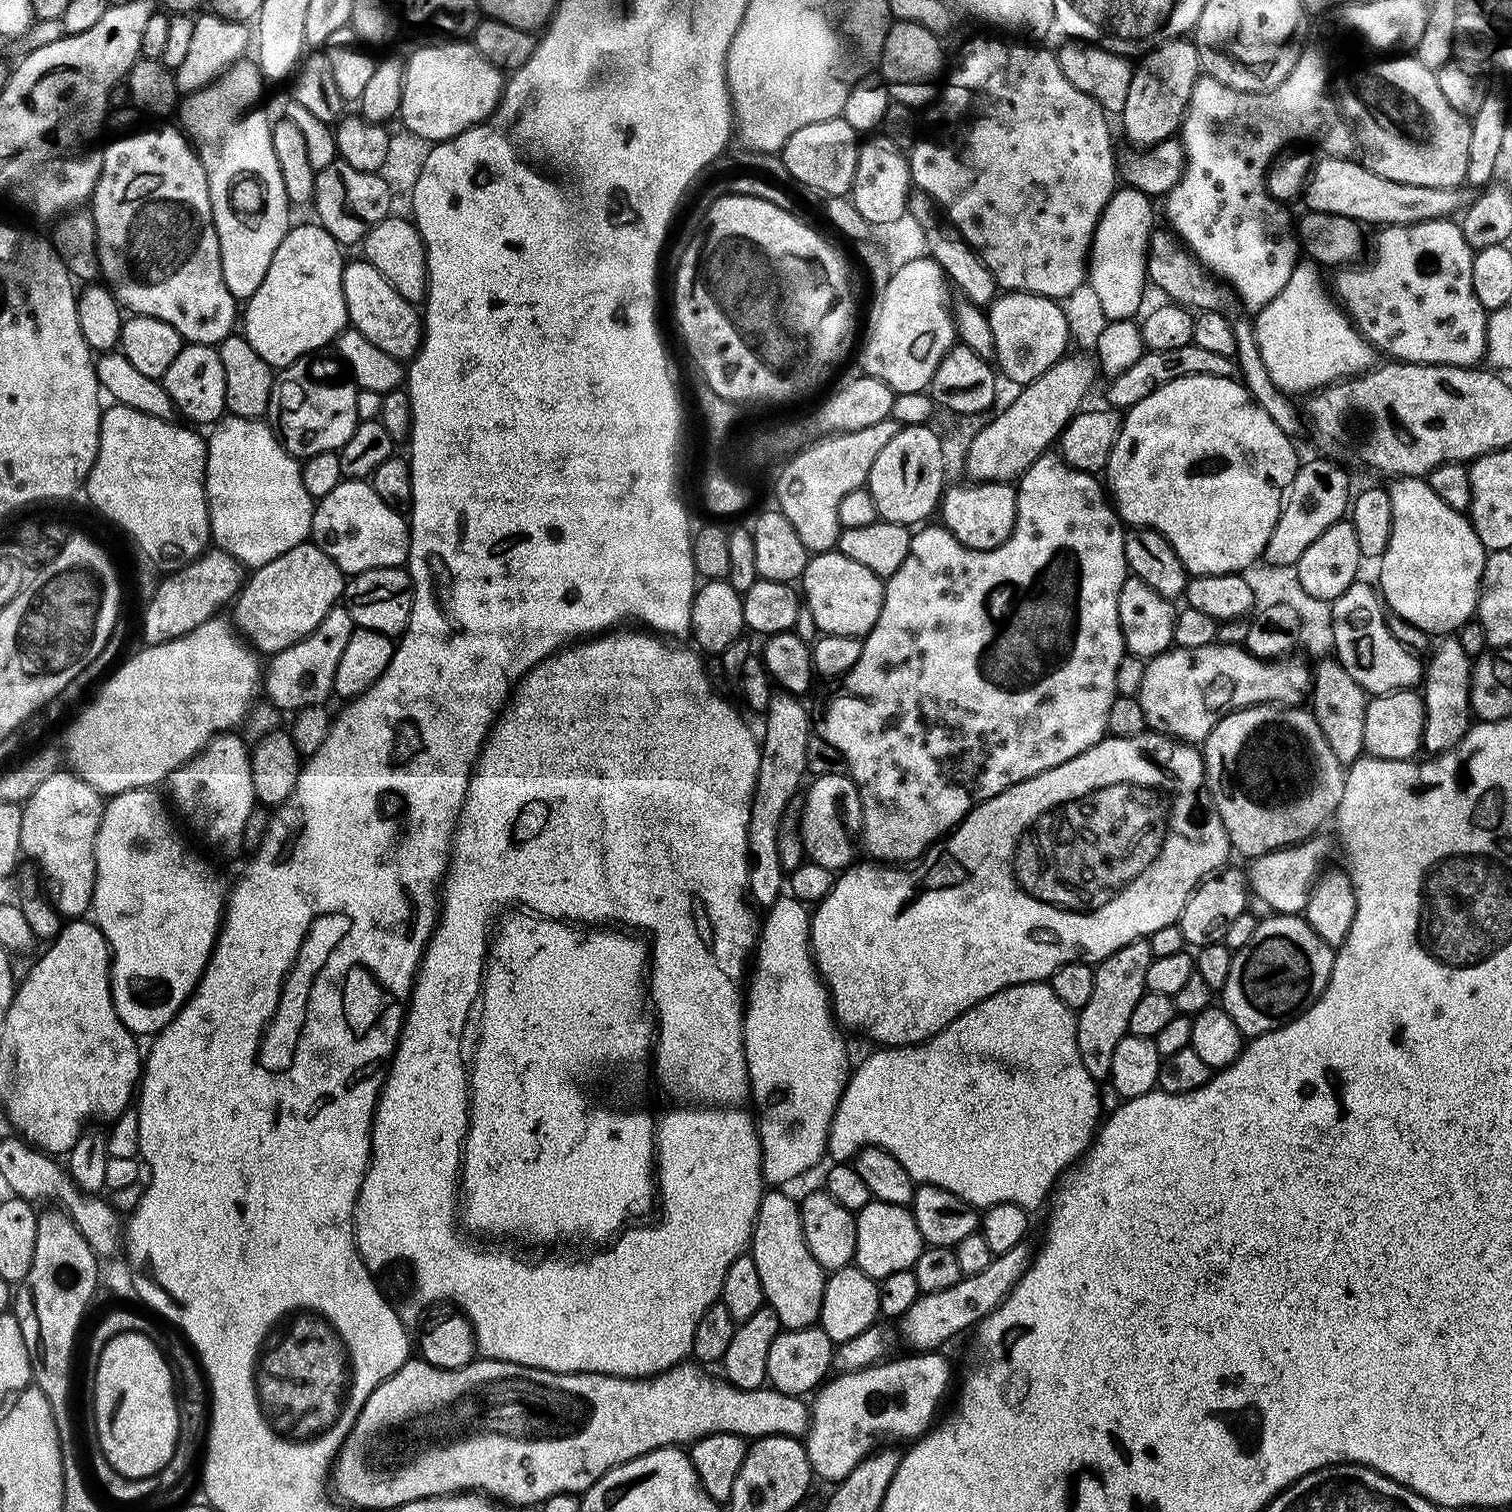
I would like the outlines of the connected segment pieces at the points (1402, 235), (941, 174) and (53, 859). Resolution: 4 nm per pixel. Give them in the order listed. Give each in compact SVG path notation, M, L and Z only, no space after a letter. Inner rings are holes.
M1449 218L1447 220L1427 220L1426 222L1418 222L1417 224L1389 224L1387 226L1381 227L1379 229L1380 232L1376 236L1376 249L1372 252L1372 257L1369 258L1368 264L1360 264L1361 262L1353 263L1351 266L1344 266L1339 269L1340 272L1336 276L1336 292L1334 288L1334 296L1337 301L1342 305L1345 312L1348 313L1348 319L1355 324L1356 328L1362 335L1367 338L1368 343L1372 345L1373 349L1377 353L1383 354L1385 352L1386 357L1391 358L1393 361L1404 361L1406 363L1416 363L1416 364L1449 364L1450 366L1456 367L1466 367L1470 368L1476 365L1479 365L1481 361L1485 359L1486 349L1488 346L1488 317L1486 315L1485 308L1482 306L1476 294L1474 294L1473 287L1473 275L1471 274L1471 266L1474 255L1474 250L1469 244L1466 242L1466 238L1462 234L1462 230L1460 229L1459 223L1455 219Z
M974 36L959 46L954 66L947 71L947 76L948 81L941 92L939 89L938 99L931 109L932 129L928 136L921 135L910 148L908 165L912 168L913 185L932 199L932 203L938 206L943 215L944 212L948 215L947 223L960 233L961 238L982 258L982 262L986 262L990 274L994 274L1001 289L1010 292L1033 292L1053 298L1068 297L1072 291L1086 283L1092 235L1096 233L1106 202L1110 202L1112 193L1118 187L1118 156L1116 160L1116 152L1112 149L1112 128L1108 125L1109 113L1105 112L1101 104L1094 102L1090 94L1082 94L1082 90L1078 90L1078 86L1074 86L1070 78L1066 78L1062 72L1057 55L1044 48Z
M71 770L50 774L23 805L24 852L33 856L29 857L39 865L47 879L48 876L52 879L50 899L61 917L80 918L91 909L98 871L100 824L104 821L105 807L102 793Z

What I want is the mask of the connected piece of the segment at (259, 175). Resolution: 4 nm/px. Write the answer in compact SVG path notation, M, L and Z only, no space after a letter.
M245 58L231 64L213 84L206 85L199 92L187 93L178 104L179 127L189 141L198 146L198 155L206 170L212 221L222 258L222 278L230 294L240 302L248 301L254 290L262 286L262 278L266 278L266 270L270 270L274 250L278 250L278 242L282 242L290 227L286 182L282 182L282 170L278 170L278 158L274 158L272 124L262 109L255 108L264 87L266 84L260 75L259 64Z

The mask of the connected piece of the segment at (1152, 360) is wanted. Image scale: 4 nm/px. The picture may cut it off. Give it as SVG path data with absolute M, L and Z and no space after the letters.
M1187 344L1175 350L1146 350L1130 370L1124 370L1122 374L1111 377L1108 383L1107 407L1113 410L1127 410L1132 408L1146 394L1154 394L1158 386L1166 382L1174 382L1174 378L1186 378L1187 376L1217 376L1226 378L1234 372L1233 357L1213 354L1211 350L1205 350L1197 344Z

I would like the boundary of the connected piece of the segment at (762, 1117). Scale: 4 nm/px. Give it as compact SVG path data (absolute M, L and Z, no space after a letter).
M782 894L763 915L764 925L761 923L758 928L754 959L746 980L744 1053L750 1100L758 1117L764 1178L769 1185L788 1186L784 1184L798 1179L820 1159L825 1159L830 1122L848 1083L850 1063L840 1037L841 1029L834 1019L828 989L812 959L809 909L790 894Z

